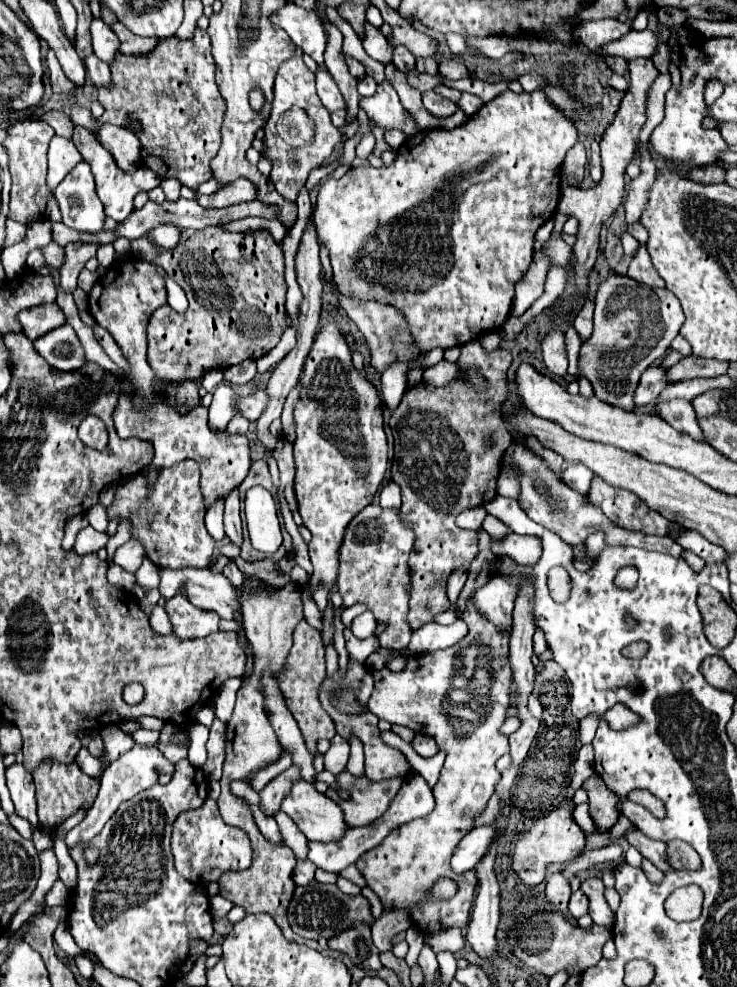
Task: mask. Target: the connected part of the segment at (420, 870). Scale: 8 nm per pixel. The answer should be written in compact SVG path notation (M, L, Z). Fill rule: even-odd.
M468 600L466 612L464 612L464 622L468 624L468 636L464 640L460 640L458 644L454 644L452 648L436 650L432 654L424 654L424 656L418 656L418 658L409 657L407 660L408 666L406 666L404 672L392 672L392 670L386 670L386 668L382 668L380 672L376 670L374 672L374 680L376 680L374 692L372 692L366 708L361 707L356 700L356 696L348 690L334 690L330 692L332 704L342 714L359 714L365 710L370 711L374 716L378 716L378 718L382 718L382 720L386 720L390 724L400 724L400 726L412 728L414 732L432 736L438 742L438 746L448 752L444 768L442 768L442 774L440 774L440 780L436 784L436 810L432 810L426 818L418 818L418 820L412 820L412 822L406 822L406 824L398 826L390 836L386 836L382 840L382 844L378 844L376 848L372 848L370 852L366 852L366 854L362 854L358 858L358 870L364 874L368 886L376 892L376 896L380 898L382 906L386 910L394 910L394 908L410 910L414 924L424 934L436 934L440 930L454 928L454 926L464 928L464 924L468 922L468 914L470 914L470 908L472 908L472 902L474 902L476 876L474 876L472 870L468 870L466 874L454 874L450 870L450 858L452 858L452 850L458 846L462 836L470 832L474 818L478 814L482 814L482 810L486 808L488 798L494 794L494 786L500 780L500 772L494 768L494 764L496 764L496 760L502 754L508 752L508 736L502 736L500 730L498 730L504 724L504 720L506 720L504 712L510 706L510 698L508 696L504 698L504 702L492 702L490 704L490 712L484 714L482 720L458 720L456 712L444 712L442 710L442 704L448 700L448 692L452 690L450 682L458 674L458 664L456 662L464 654L464 650L468 646L476 644L476 642L486 646L486 648L490 648L488 656L490 656L492 680L500 680L504 684L504 688L508 688L512 684L510 666L508 666L508 636L510 634L508 632L500 632L498 628L494 628L488 620L484 620L474 610L476 610L474 604ZM438 878L450 878L450 880L454 880L458 884L458 892L454 894L454 898L450 898L450 900L434 900L434 898L426 896L426 890L430 890Z

